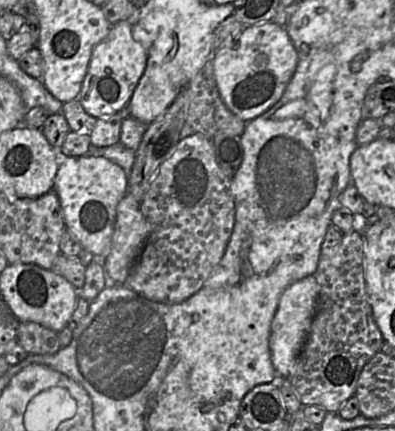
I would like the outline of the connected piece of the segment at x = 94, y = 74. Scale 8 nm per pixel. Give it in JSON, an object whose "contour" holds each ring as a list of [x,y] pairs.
{"contour":[[[128,20],[119,21],[101,42],[94,47],[78,100],[93,117],[107,117],[128,105],[133,92],[147,66],[147,52],[133,38],[133,25]]]}

